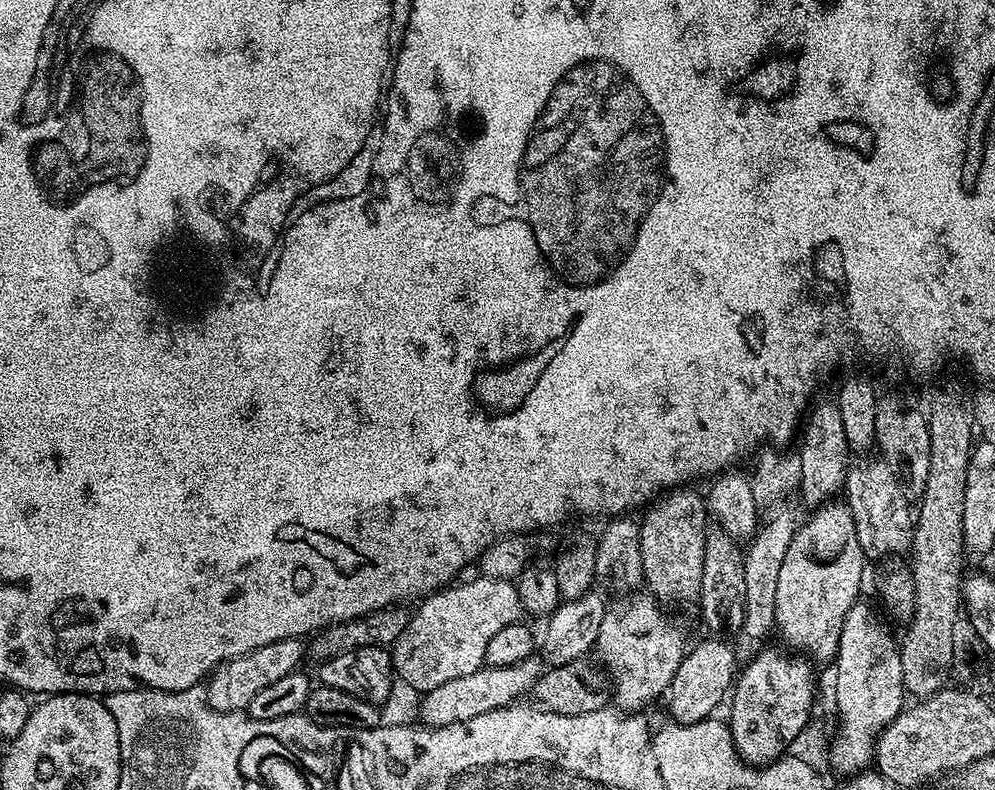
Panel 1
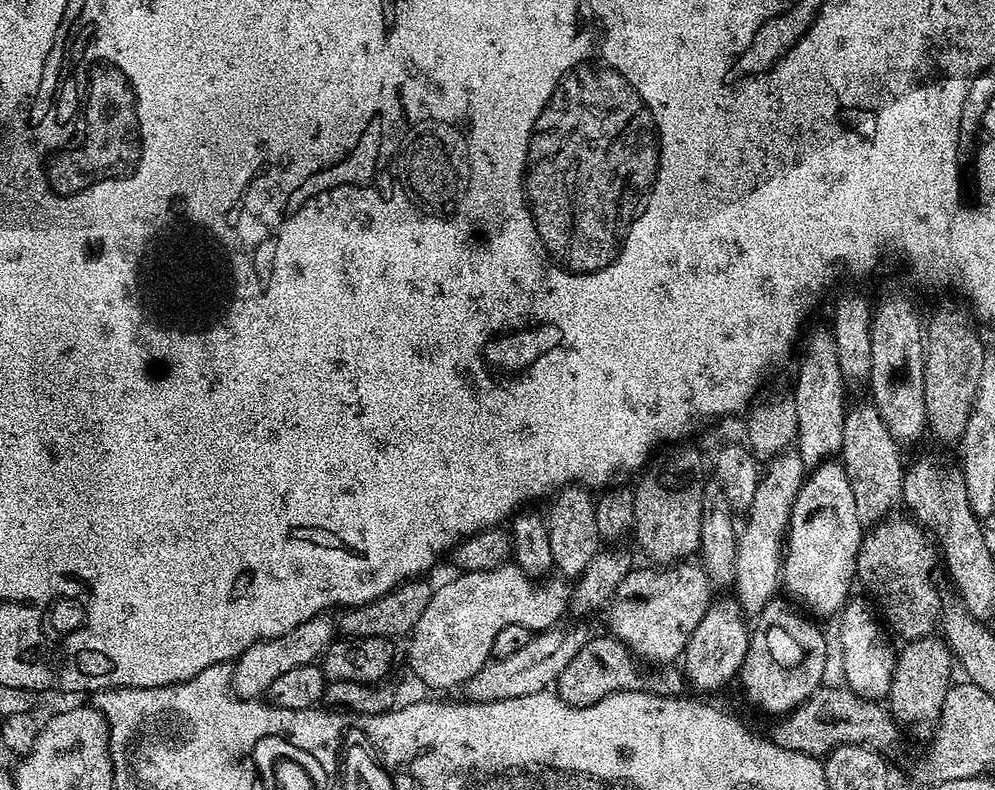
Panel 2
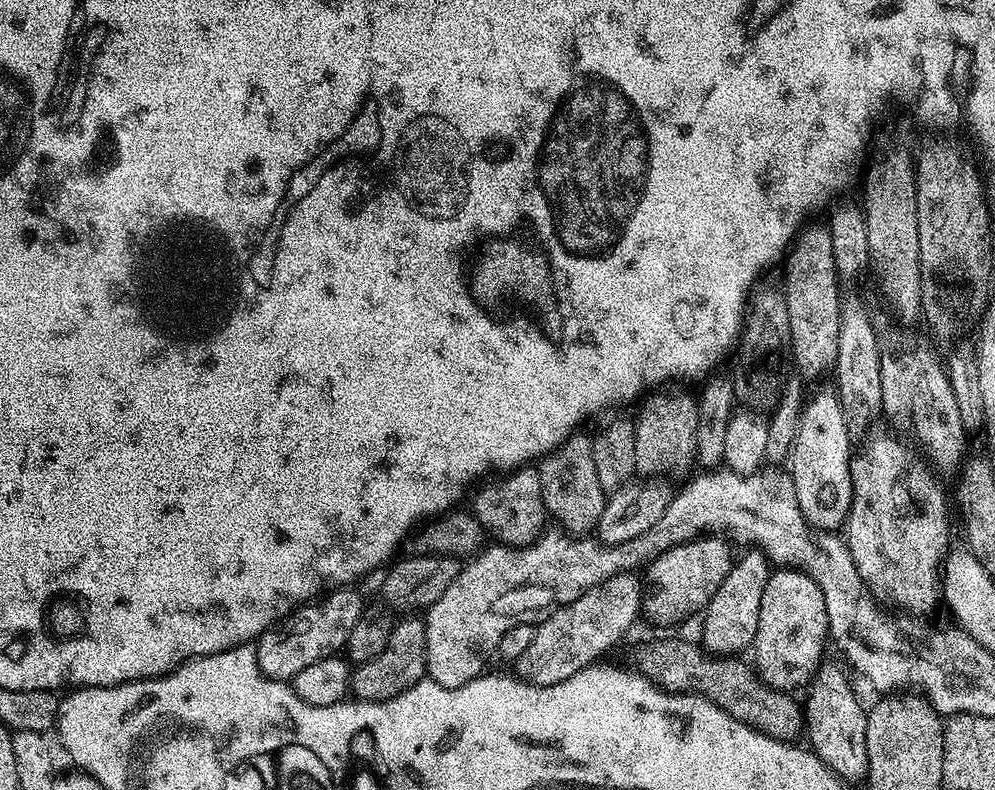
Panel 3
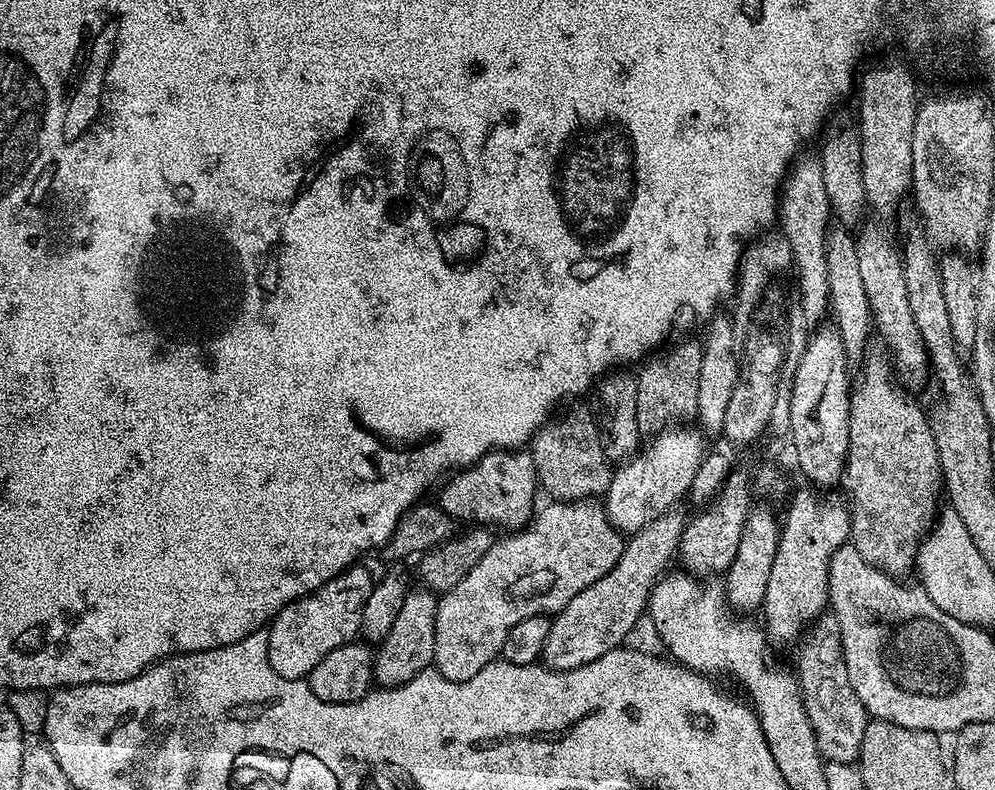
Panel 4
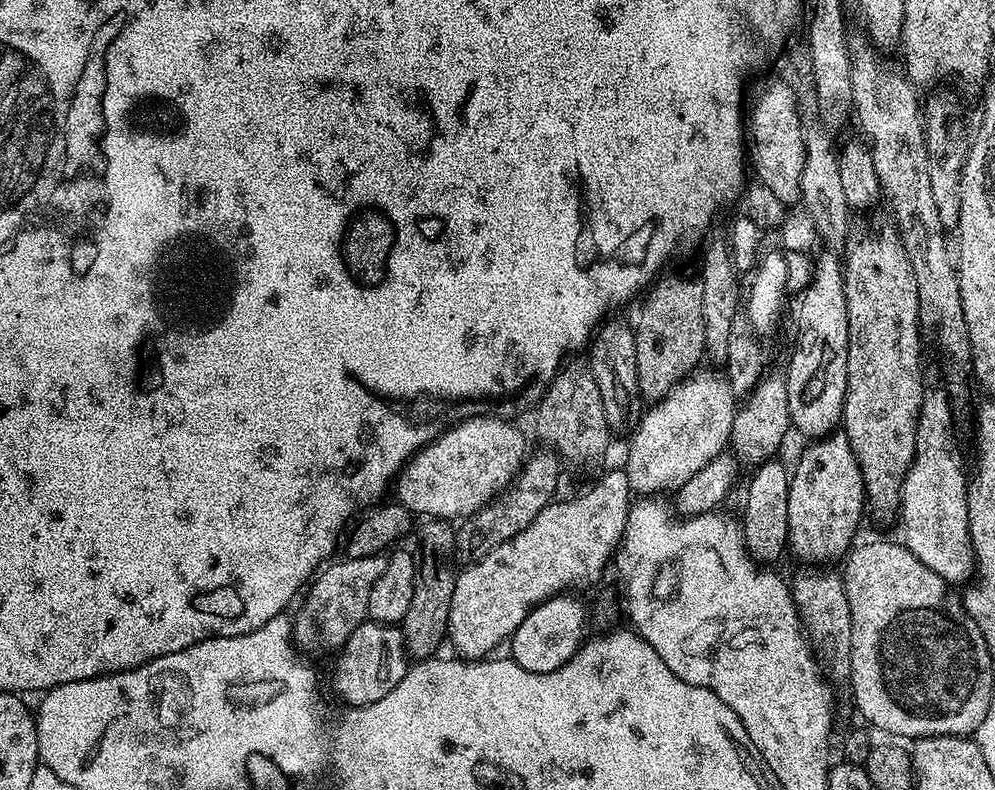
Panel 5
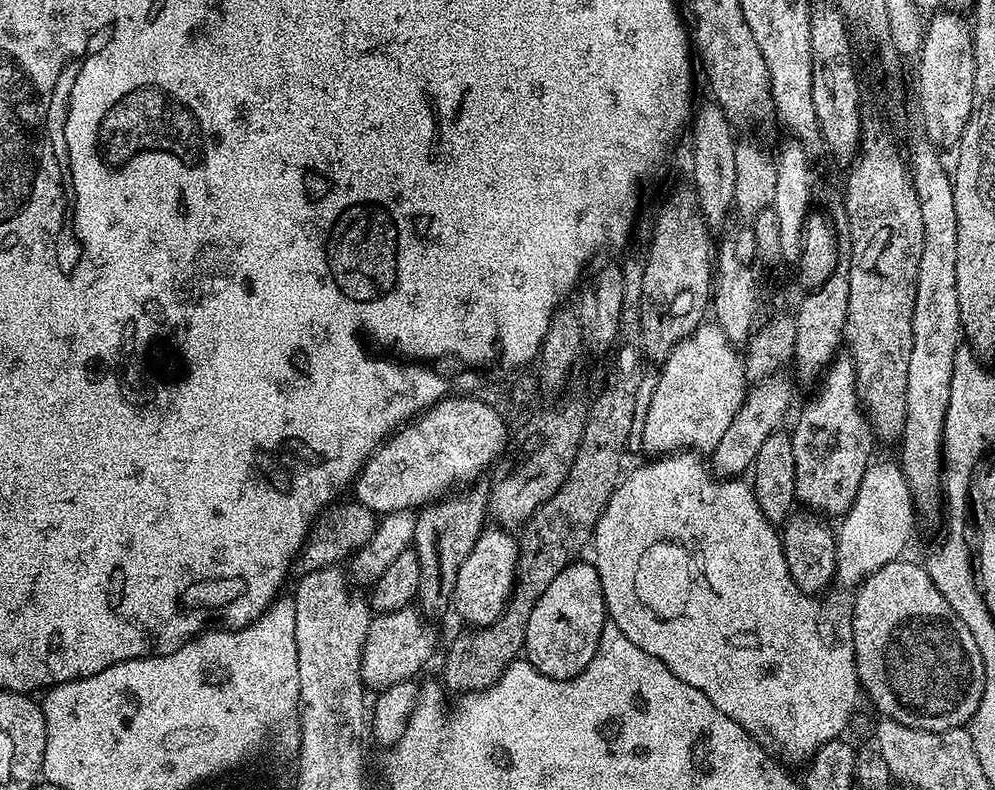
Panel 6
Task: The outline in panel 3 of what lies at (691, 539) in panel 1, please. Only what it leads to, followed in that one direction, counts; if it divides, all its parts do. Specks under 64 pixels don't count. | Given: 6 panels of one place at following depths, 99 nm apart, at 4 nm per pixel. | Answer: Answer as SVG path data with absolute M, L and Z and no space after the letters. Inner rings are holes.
M656 396L639 409L644 420L637 416L634 420L636 429L640 431L640 440L634 438L634 458L641 477L669 476L672 480L683 481L693 475L692 466L694 468L697 463L699 410L692 412L692 409L696 406L697 401L686 396Z

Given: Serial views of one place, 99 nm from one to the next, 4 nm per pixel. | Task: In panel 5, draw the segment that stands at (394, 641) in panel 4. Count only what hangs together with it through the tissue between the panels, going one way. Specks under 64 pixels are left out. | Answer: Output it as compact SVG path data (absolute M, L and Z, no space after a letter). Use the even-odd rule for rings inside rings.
M429 519L420 528L420 552L418 556L418 575L414 586L414 599L410 602L410 610L406 610L406 618L402 625L404 634L404 651L413 661L429 659L432 652L446 640L448 615L450 614L450 598L454 594L455 579L440 565L440 556L436 552L451 553L455 546L457 529L451 523Z

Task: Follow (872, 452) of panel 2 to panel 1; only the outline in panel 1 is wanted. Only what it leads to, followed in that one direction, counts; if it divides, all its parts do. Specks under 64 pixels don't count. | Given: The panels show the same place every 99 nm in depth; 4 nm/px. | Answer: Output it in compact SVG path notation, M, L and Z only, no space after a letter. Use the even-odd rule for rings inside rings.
M883 458L870 459L861 459L861 464L853 463L849 467L843 491L846 496L848 492L846 503L856 523L858 546L862 546L865 557L872 561L879 556L896 556L911 549L914 512L908 509L910 496L898 473Z

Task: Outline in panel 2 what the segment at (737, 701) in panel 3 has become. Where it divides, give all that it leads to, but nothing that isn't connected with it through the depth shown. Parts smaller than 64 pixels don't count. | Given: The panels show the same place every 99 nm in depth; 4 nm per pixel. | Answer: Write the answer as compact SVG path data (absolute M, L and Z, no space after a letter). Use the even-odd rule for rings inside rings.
M593 635L582 650L570 658L570 664L562 670L554 685L555 695L570 708L585 708L615 692L649 692L655 696L679 697L686 681L683 671L676 666L645 666L638 662L627 646L616 636ZM821 686L805 704L775 721L770 739L785 754L823 757L842 744L867 745L876 749L888 736L888 723L894 718L883 703L861 699L847 686Z

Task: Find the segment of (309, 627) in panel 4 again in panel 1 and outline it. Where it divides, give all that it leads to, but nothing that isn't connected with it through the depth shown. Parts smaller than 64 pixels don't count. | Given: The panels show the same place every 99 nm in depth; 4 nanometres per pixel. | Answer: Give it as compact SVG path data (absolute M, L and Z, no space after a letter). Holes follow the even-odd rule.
M286 638L278 642L270 642L266 646L258 646L258 650L250 650L223 664L216 665L206 680L206 703L215 712L243 713L248 703L254 699L258 690L266 690L278 678L286 678L286 674L297 671L301 667L300 659L305 659L306 644L300 638Z

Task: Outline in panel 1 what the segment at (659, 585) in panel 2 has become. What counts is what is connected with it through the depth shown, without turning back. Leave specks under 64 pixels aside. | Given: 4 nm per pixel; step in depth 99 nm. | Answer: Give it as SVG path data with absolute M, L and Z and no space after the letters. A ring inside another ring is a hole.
M647 590L621 595L609 603L602 618L602 630L594 649L609 681L610 696L617 709L625 713L644 710L651 700L665 695L674 674L686 655L684 632L672 620L664 617L665 609Z

